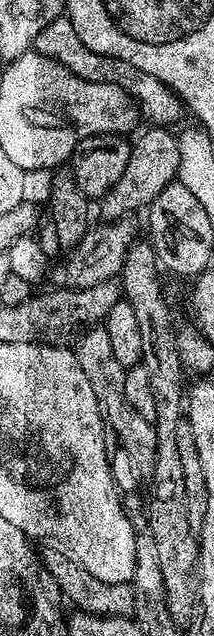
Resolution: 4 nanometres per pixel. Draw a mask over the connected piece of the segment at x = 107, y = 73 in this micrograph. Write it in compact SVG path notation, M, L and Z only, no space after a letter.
M65 16L55 18L38 33L33 47L39 54L45 55L61 63L67 70L72 71L79 78L90 82L111 82L119 85L128 94L132 95L137 103L138 113L148 118L151 126L170 127L170 122L178 120L185 114L185 107L175 91L170 90L161 80L133 68L127 62L121 62L118 58L107 58L103 54L93 52L81 44L81 36L77 36L77 30L72 22Z

